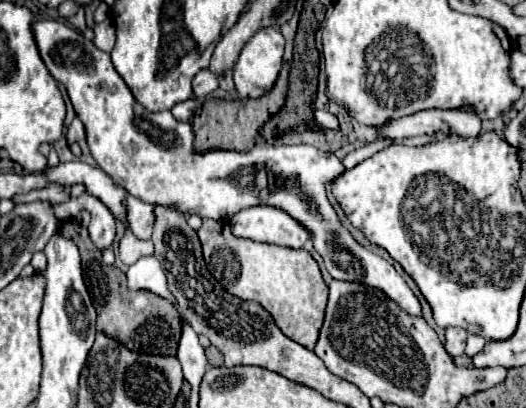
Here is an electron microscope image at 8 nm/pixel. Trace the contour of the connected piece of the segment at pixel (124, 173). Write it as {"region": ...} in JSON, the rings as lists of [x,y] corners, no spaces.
{"region":[[[35,21],[33,23],[33,35],[37,49],[41,53],[41,59],[45,61],[49,73],[65,85],[69,99],[73,103],[73,109],[77,117],[81,119],[87,135],[87,145],[97,161],[97,165],[121,187],[127,189],[129,195],[151,203],[151,205],[163,205],[163,207],[175,207],[183,215],[195,213],[199,217],[211,217],[211,219],[223,219],[229,221],[237,211],[251,207],[251,205],[273,205],[283,211],[287,211],[293,219],[297,219],[301,225],[305,225],[313,239],[315,239],[315,249],[325,261],[327,271],[331,273],[333,279],[341,281],[355,281],[363,283],[367,287],[381,289],[389,299],[399,303],[403,311],[415,317],[423,317],[421,303],[415,297],[415,293],[409,289],[409,285],[399,277],[395,267],[381,259],[379,255],[371,253],[369,249],[361,247],[347,229],[341,227],[335,209],[327,201],[325,185],[337,179],[345,167],[343,163],[333,155],[325,153],[317,147],[311,145],[273,145],[269,141],[265,143],[255,143],[249,151],[205,151],[199,153],[193,147],[193,127],[189,123],[179,123],[173,119],[171,111],[161,111],[161,113],[149,113],[141,103],[135,109],[135,97],[131,95],[129,87],[119,79],[119,73],[115,67],[111,67],[111,55],[97,49],[93,41],[87,41],[79,31],[67,27],[61,21]]]}

